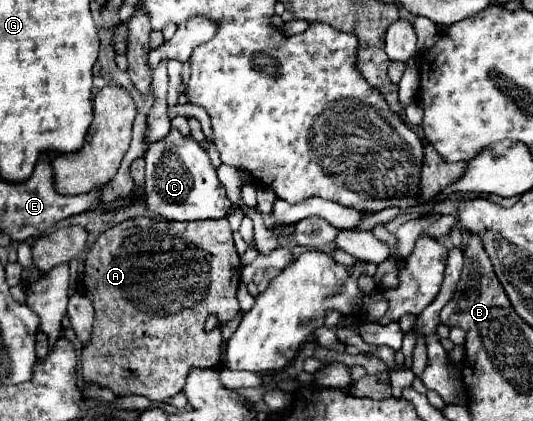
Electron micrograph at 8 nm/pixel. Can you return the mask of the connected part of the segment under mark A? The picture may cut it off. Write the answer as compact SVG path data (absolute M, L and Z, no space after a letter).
M135 217L109 227L99 235L89 249L89 259L85 259L83 295L89 295L93 303L95 325L91 347L85 347L81 357L83 381L111 389L121 397L145 395L153 401L163 401L183 391L189 369L211 369L221 363L221 331L205 333L203 323L209 315L217 315L219 323L227 323L239 313L235 297L239 279L241 261L227 219L179 223Z

